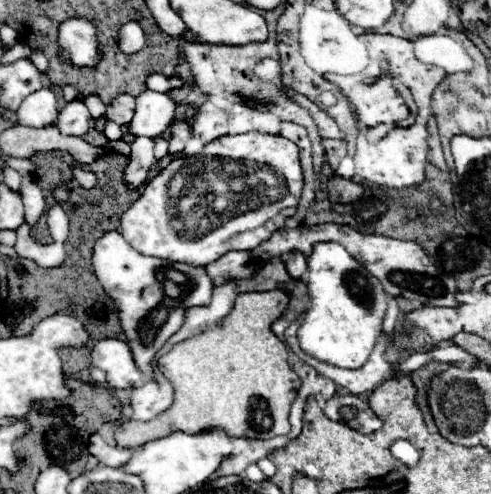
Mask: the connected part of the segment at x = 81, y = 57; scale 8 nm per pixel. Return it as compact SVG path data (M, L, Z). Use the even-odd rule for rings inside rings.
M70 18L60 24L58 46L62 58L70 60L74 66L94 66L100 60L96 28L82 18Z

